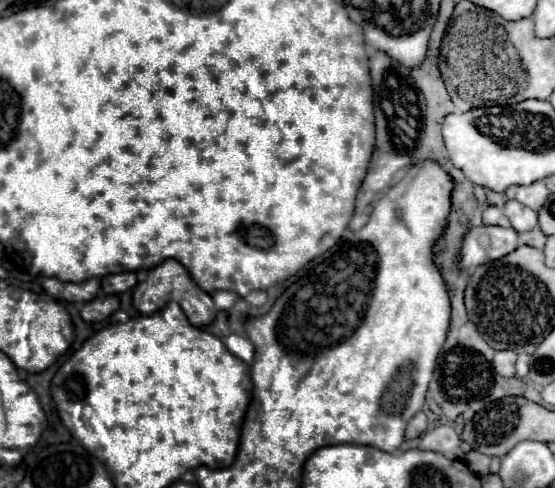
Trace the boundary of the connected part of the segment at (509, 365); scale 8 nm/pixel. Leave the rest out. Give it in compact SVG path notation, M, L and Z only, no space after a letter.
M498 351L494 355L494 371L502 377L514 377L514 363L516 363L516 351Z

